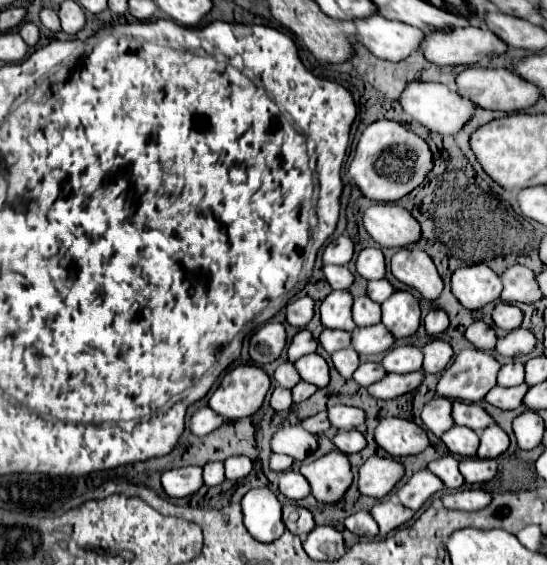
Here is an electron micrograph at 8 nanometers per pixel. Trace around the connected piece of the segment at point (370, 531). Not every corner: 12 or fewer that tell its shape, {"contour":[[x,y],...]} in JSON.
{"contour":[[368,511],[348,515],[344,525],[360,537],[376,537],[378,525]]}

